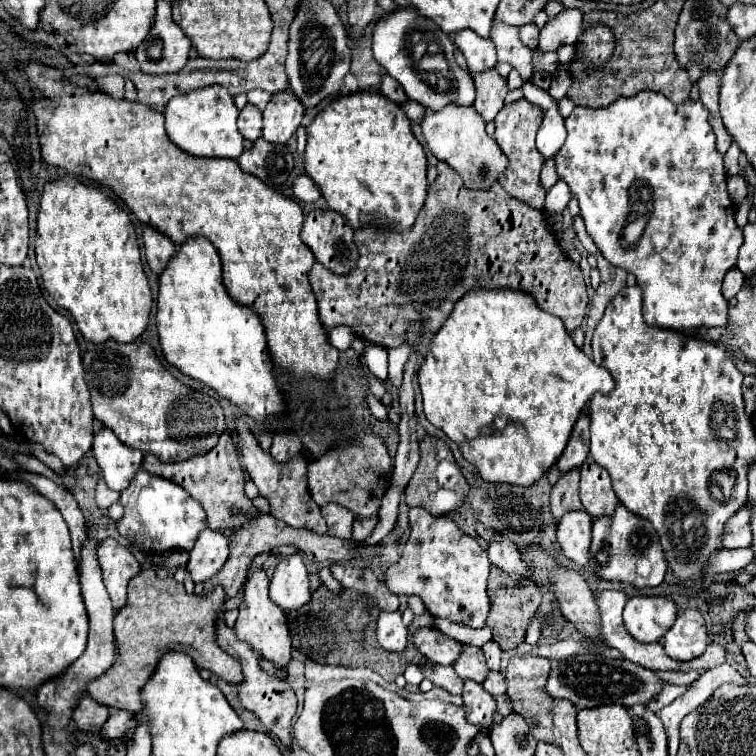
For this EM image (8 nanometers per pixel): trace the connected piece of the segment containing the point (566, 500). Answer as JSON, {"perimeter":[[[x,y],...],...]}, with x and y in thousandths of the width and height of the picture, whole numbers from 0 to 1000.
{"perimeter":[[[757,620],[751,628],[743,628],[738,639],[730,644],[728,673],[733,681],[733,692],[738,692],[746,679],[770,673],[770,665],[765,657],[765,634],[767,634],[767,623]]]}

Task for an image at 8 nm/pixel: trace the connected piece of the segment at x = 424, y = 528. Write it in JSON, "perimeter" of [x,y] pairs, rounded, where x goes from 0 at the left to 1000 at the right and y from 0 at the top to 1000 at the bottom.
{"perimeter":[[[542,673],[542,713],[534,721],[532,737],[511,758],[511,774],[519,784],[553,787],[571,816],[593,819],[624,832],[638,832],[648,792],[643,784],[648,739],[627,710],[608,705],[606,694],[593,687],[574,687],[561,673]]]}

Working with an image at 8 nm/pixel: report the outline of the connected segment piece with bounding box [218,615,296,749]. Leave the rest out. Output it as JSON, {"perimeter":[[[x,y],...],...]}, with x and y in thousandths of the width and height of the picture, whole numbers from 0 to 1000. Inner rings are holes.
{"perimeter":[[[294,813],[288,821],[288,853],[294,853],[294,858],[299,864],[304,864],[307,869],[315,869],[320,877],[323,901],[320,901],[320,906],[315,906],[315,922],[317,922],[320,933],[325,938],[331,938],[333,943],[339,943],[339,948],[347,954],[347,959],[360,972],[365,972],[378,991],[386,991],[386,948],[392,943],[392,919],[384,911],[381,901],[368,898],[362,893],[354,893],[352,888],[347,888],[341,880],[341,866],[331,858],[331,853],[320,853],[320,848],[312,848],[310,835],[304,829],[299,829]]]}

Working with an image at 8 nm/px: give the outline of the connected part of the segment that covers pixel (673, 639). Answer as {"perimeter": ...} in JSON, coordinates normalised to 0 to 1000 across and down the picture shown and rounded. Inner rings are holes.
{"perimeter":[[[921,806],[899,808],[889,832],[878,840],[878,861],[894,874],[913,874],[931,864],[937,853],[937,832],[931,816]]]}

